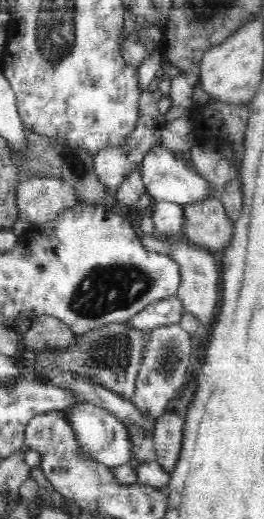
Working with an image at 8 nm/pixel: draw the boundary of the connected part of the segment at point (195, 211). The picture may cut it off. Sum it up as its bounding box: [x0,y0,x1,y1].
[181,197,235,253]

